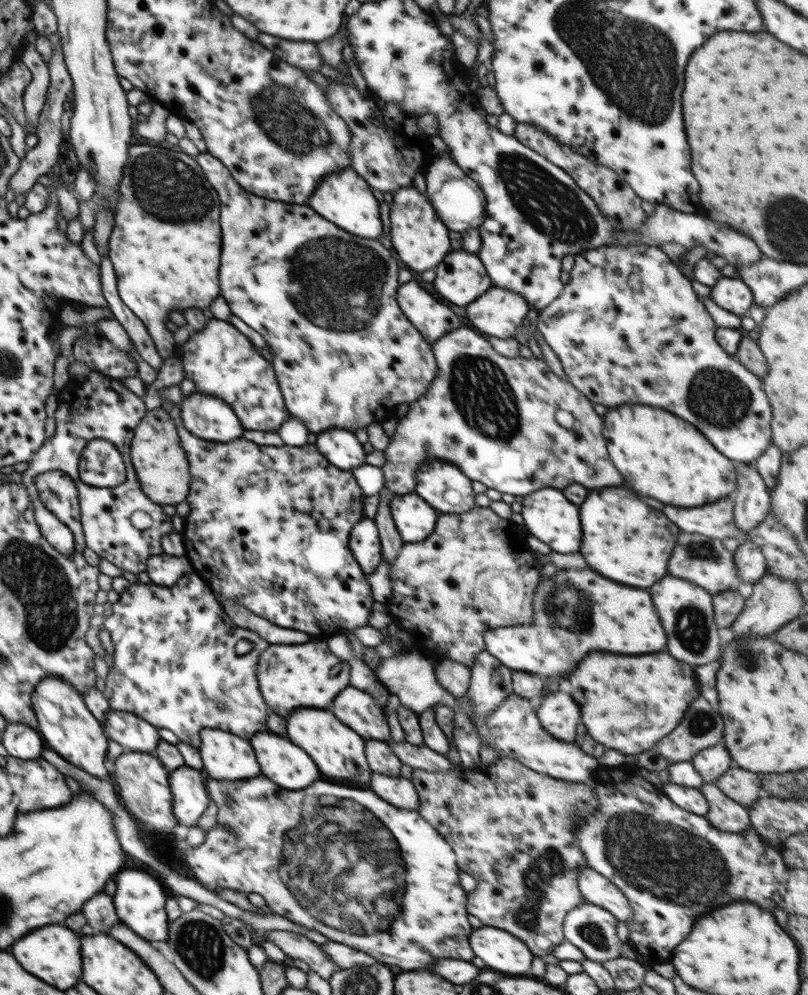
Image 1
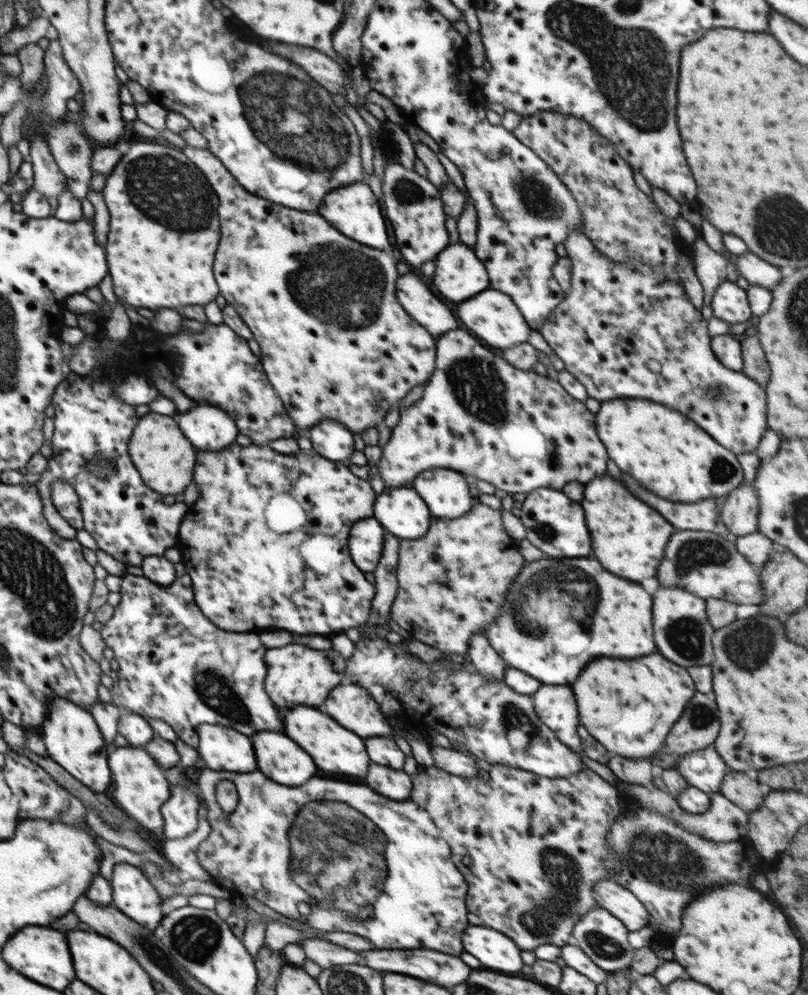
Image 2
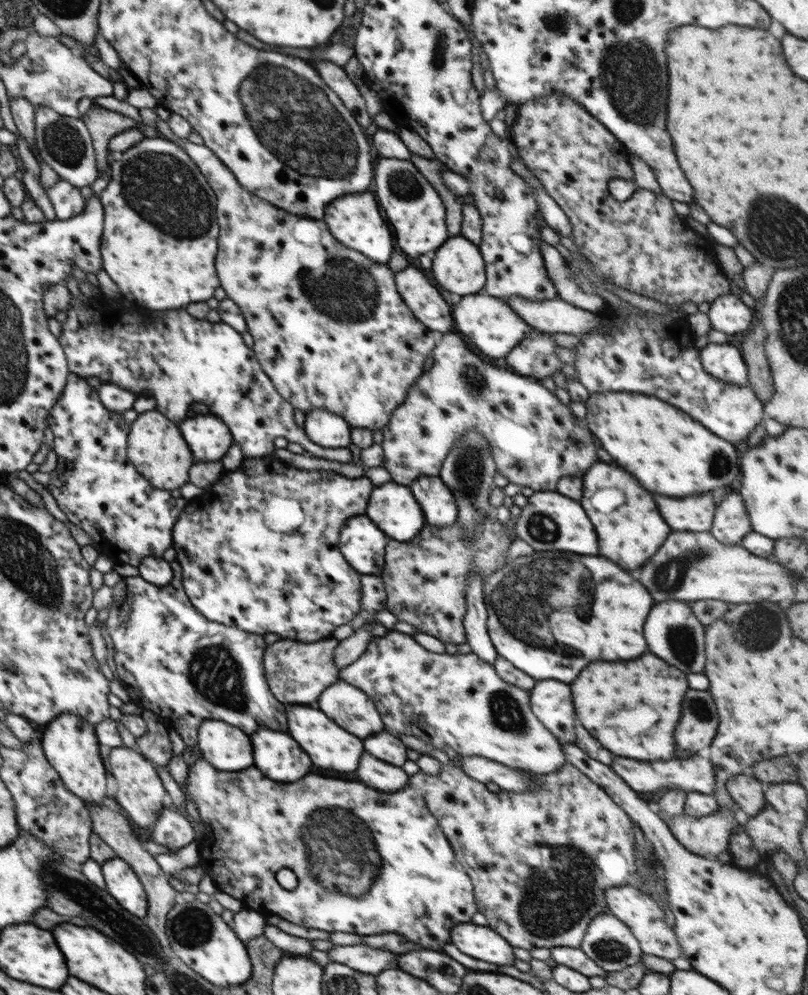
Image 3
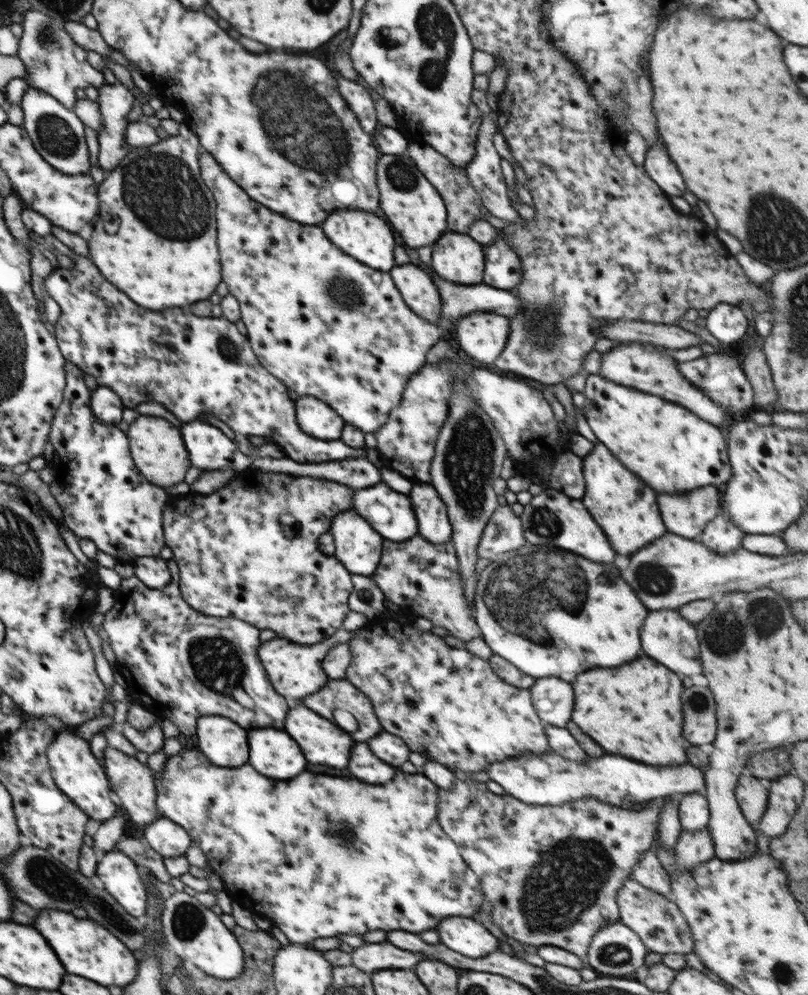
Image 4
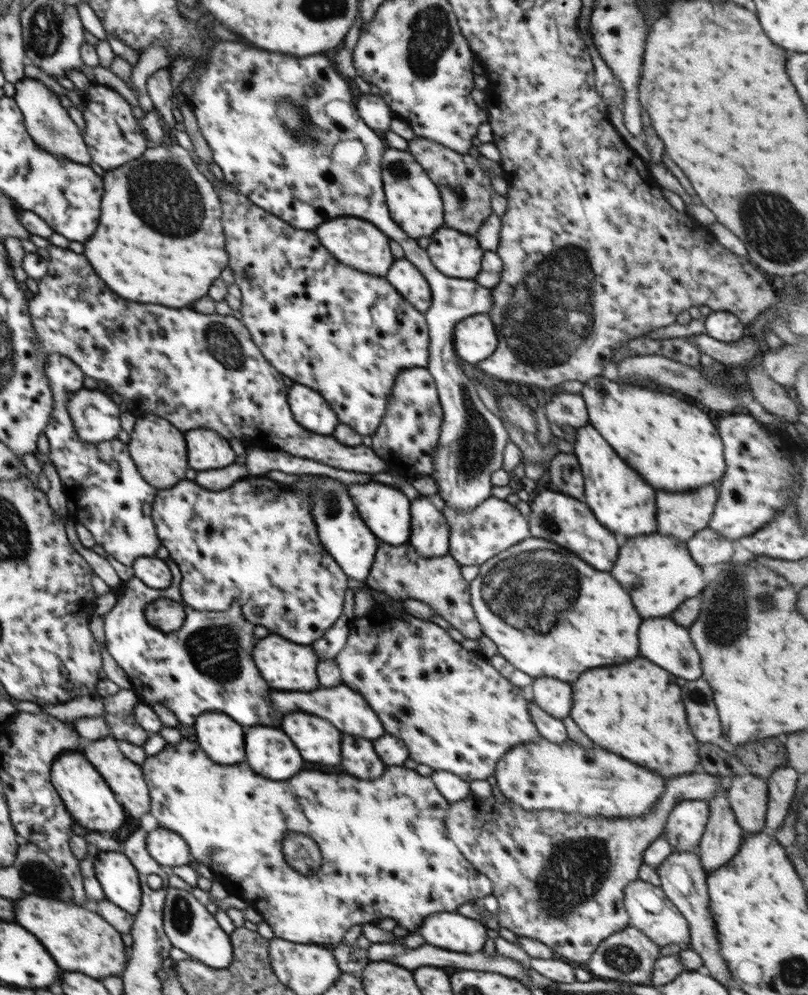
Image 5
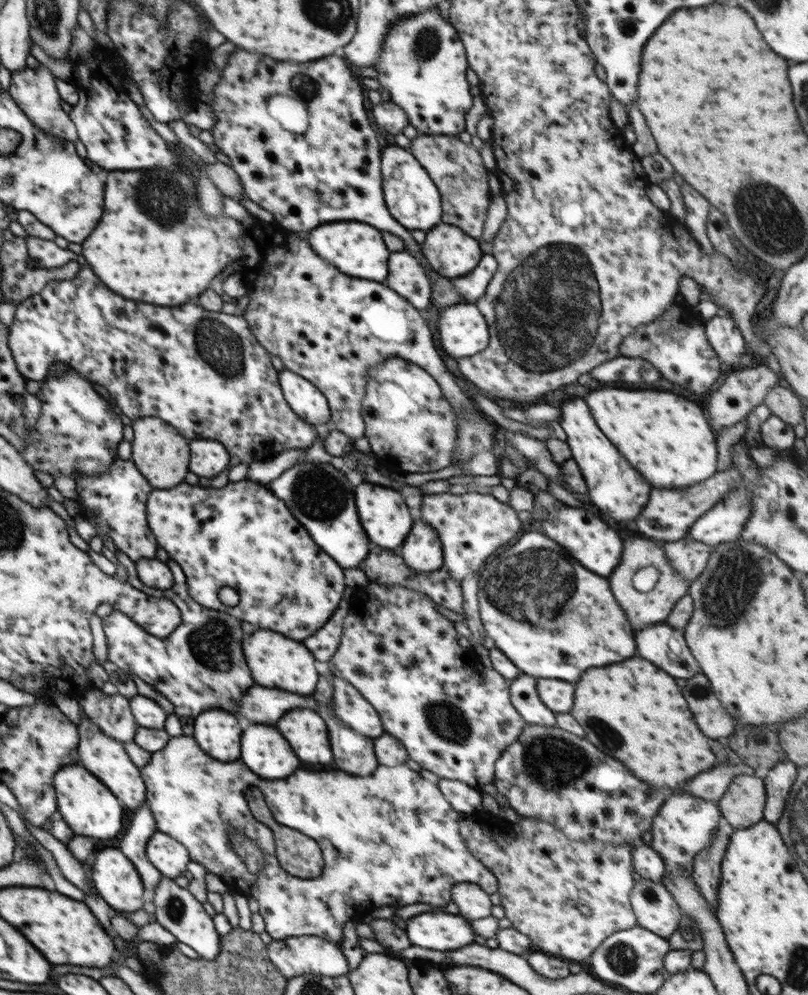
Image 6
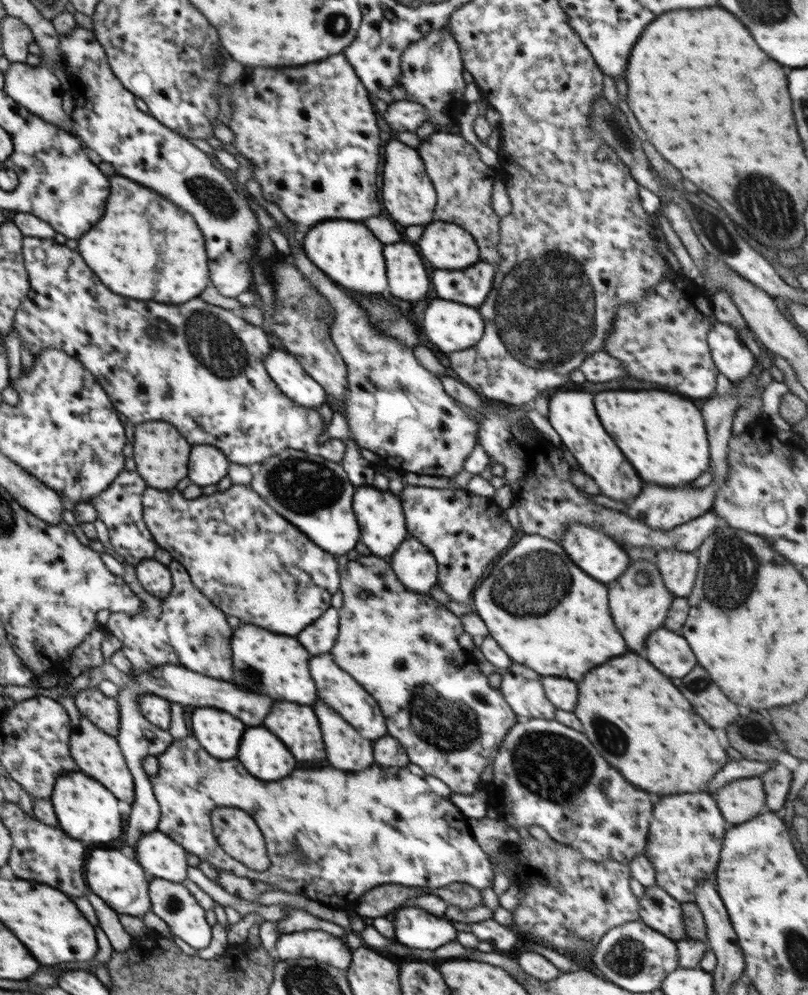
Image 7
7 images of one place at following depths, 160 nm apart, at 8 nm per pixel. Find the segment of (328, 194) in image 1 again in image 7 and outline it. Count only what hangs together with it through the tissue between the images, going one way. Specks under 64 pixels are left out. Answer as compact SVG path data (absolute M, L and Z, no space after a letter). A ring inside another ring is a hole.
M328 220L306 230L303 250L306 256L340 288L349 293L384 294L388 291L386 264L382 256L384 244L362 222Z

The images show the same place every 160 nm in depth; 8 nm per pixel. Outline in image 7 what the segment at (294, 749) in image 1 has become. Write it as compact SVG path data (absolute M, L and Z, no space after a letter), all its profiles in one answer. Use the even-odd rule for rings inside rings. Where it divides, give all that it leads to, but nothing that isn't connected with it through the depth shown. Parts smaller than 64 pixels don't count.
M246 728L238 758L252 776L268 782L286 778L298 764L288 748L266 728Z

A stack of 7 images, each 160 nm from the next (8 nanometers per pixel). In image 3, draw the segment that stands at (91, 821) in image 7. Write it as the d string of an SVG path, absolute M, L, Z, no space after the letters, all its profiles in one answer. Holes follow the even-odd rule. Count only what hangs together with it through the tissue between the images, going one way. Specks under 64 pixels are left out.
M64 713L47 723L40 735L44 756L58 772L65 787L86 804L104 804L106 770L100 757L100 744L95 733L95 725L81 716Z

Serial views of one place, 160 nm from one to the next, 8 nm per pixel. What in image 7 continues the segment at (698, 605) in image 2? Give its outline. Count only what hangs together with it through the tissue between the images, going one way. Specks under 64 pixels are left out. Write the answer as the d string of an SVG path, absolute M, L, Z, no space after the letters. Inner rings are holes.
M664 626L652 631L646 640L646 658L670 678L684 678L699 665L692 652L680 633L674 634Z

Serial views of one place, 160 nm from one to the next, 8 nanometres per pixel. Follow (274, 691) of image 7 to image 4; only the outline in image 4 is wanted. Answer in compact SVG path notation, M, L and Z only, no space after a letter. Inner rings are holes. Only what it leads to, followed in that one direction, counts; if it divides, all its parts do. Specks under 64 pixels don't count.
M342 627L330 638L310 646L292 644L290 640L276 638L276 640L270 640L270 642L262 644L260 650L258 650L258 656L264 664L264 668L268 672L268 678L272 682L272 686L276 688L276 692L280 692L284 698L306 698L306 696L318 692L328 682L328 676L322 670L322 660L326 658L328 651L337 644L348 643L354 635L356 635L356 631L344 630Z

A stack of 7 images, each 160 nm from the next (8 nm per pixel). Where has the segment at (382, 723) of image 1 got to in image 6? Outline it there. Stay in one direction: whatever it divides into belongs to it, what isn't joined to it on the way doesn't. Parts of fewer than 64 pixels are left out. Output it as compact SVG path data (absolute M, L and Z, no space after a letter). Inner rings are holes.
M332 675L332 684L332 710L342 722L370 738L378 738L385 733L376 709L351 683ZM252 686L244 696L238 708L234 710L238 716L244 716L252 722L258 724L274 724L280 720L288 710L292 708L302 708L308 706L316 710L316 704L312 698L290 694L290 692L280 692L274 688L264 688L264 686Z

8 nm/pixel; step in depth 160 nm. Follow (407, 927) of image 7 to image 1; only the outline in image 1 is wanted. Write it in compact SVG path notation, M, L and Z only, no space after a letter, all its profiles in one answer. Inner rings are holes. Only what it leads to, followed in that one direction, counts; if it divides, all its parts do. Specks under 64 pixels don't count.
M482 926L473 929L470 946L488 968L506 974L528 974L532 968L532 952L522 940L501 928Z

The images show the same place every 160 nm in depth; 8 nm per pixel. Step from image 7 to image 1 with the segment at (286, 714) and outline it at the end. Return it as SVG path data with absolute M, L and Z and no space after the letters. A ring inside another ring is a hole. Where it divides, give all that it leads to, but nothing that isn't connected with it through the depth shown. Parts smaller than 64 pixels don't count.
M312 708L294 712L292 716L288 716L288 738L304 752L308 752L308 756L312 756L322 774L336 780L364 782L364 787L370 782L371 770L366 762L366 756L362 754L362 738L348 726L344 726L340 720L336 720L332 712Z

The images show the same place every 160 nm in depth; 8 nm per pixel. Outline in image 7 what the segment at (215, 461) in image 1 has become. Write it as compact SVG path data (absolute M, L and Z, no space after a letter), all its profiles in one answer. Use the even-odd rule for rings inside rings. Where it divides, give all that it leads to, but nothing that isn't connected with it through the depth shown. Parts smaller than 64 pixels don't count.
M233 485L225 491L216 491L212 495L200 495L195 499L188 500L182 495L182 491L172 488L168 490L158 490L156 488L147 487L142 495L143 504L143 519L152 533L154 540L160 548L168 551L174 559L176 559L187 570L192 584L206 597L216 608L219 608L224 614L240 618L246 624L256 624L262 626L270 632L280 632L286 636L296 636L300 630L304 630L309 624L314 623L316 619L320 618L330 605L330 598L338 592L341 587L338 560L335 555L330 552L322 550L317 544L314 544L308 536L296 526L292 526L288 520L284 520L282 516L278 516L272 508L268 508L268 504L264 499L254 492L249 485Z

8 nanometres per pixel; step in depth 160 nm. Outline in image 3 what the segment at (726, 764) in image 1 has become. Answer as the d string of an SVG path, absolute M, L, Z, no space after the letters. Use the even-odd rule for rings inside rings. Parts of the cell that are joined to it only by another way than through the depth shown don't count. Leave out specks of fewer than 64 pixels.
M696 752L693 757L689 757L688 759L678 758L678 760L676 760L676 758L672 758L666 762L660 762L660 760L657 760L656 762L638 762L638 760L628 760L628 758L616 756L609 767L617 774L618 778L622 779L637 793L650 794L650 792L658 792L658 790L664 793L668 789L680 789L687 793L701 792L705 795L713 795L713 792L717 787L716 770L712 761L710 758L703 758L702 756L697 755Z

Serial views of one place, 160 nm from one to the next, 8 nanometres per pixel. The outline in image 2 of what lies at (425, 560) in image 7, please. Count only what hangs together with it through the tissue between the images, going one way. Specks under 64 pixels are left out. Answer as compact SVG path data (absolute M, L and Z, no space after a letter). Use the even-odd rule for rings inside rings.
M452 469L422 471L413 489L424 500L434 518L455 519L473 507L472 493L464 476Z

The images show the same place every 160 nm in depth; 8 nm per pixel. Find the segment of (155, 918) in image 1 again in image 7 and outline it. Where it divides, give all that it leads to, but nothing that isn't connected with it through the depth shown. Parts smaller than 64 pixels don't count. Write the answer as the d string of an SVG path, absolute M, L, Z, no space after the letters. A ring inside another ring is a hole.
M94 850L85 860L86 882L112 910L117 914L129 914L142 918L151 910L149 882L144 869L136 862L118 852L118 850Z

